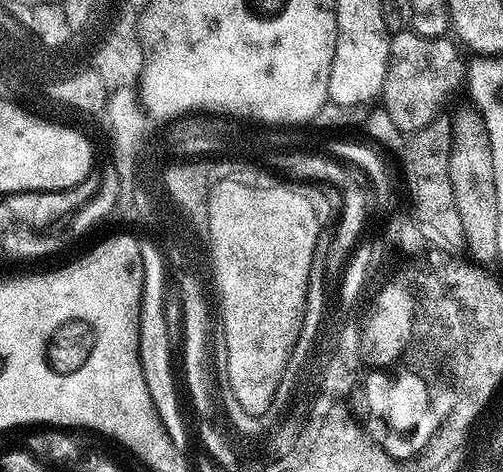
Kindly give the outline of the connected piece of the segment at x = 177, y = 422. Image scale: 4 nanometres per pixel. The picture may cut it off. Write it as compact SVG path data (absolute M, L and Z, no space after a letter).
M155 275L144 279L143 303L140 306L139 357L142 359L143 374L151 398L166 427L166 433L174 441L174 445L184 448L188 442L189 429L183 427L183 417L175 413L175 393L171 393L171 369L167 369L167 357L171 359L171 305L166 303L167 287L159 283Z

